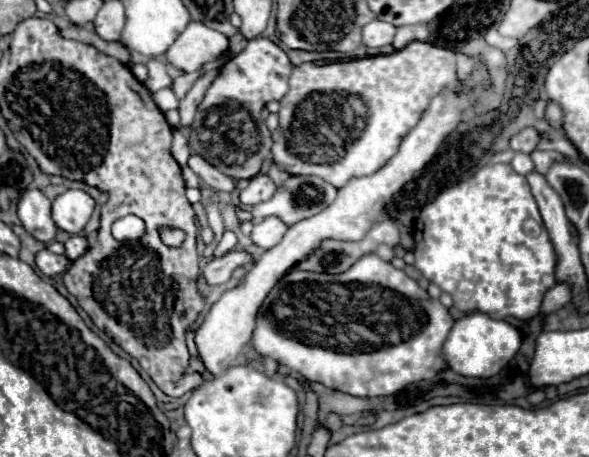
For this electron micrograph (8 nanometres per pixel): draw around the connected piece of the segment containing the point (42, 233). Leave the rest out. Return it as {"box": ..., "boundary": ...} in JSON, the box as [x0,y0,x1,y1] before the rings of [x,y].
{"box":[18,189,56,243],"boundary":[[[26,189],[18,201],[18,217],[24,229],[38,241],[48,243],[56,235],[56,225],[50,217],[50,199],[38,189]]]}

